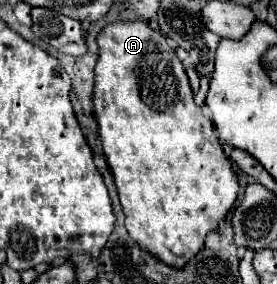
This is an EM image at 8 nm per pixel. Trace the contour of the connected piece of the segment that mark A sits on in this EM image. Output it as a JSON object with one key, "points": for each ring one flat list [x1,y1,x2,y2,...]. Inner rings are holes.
{"points":[[132,20,128,24,106,24,102,28,102,32,98,34,98,64,96,64,96,82,94,82,94,118,98,122,98,132,100,132,100,140,104,146,104,154,106,154,106,162,114,174,114,182,120,194,120,204,124,208,124,216,126,216,126,228,130,232,130,236,148,252,152,252,156,258,160,258,164,264,182,268,202,246,204,246,204,238,208,232,218,228,218,222,226,218,228,210,234,206,236,198,238,198,238,178,232,170,232,162,230,158,224,154,222,144,214,132,212,122,204,116,202,108,194,104,192,98,192,88,188,84,188,76,184,72,182,62,178,60,176,52,174,52,174,44,156,28,152,28,148,22,144,20]]}

